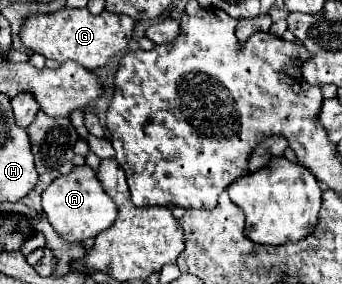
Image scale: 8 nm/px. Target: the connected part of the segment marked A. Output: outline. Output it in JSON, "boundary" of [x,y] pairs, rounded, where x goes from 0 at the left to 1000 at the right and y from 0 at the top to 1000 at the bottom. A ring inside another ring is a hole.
{"boundary":[[[260,581],[213,588],[202,616],[167,623],[120,680],[120,694],[126,694],[126,743],[137,750],[143,785],[190,849],[208,856],[243,856],[249,842],[278,835],[342,771],[342,722],[319,701],[278,602]]]}

